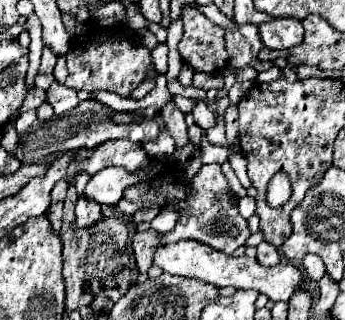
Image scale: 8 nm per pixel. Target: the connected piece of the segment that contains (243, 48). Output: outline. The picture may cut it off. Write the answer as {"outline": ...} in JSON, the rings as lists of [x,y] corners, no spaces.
{"outline":[[[238,31],[226,33],[226,51],[228,51],[232,67],[252,65],[256,71],[262,72],[274,66],[272,61],[271,63],[262,63],[262,61],[258,61],[258,57],[252,57],[250,43]]]}

